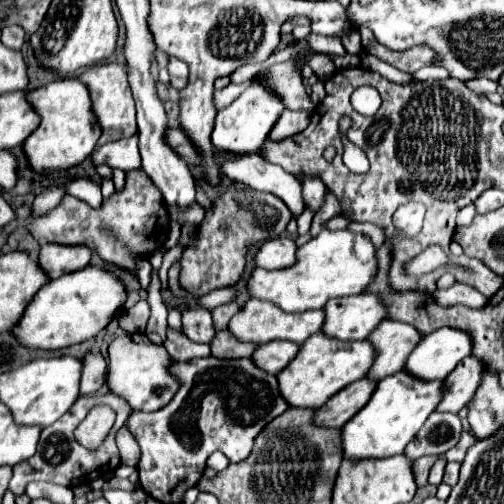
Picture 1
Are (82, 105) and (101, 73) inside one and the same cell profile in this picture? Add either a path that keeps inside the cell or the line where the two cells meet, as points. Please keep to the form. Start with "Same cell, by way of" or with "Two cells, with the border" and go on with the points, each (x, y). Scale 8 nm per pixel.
Two cells, with the border (77, 78), (88, 87), (93, 102), (93, 109), (101, 126), (98, 146)

